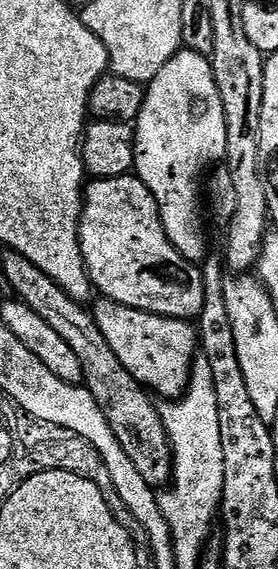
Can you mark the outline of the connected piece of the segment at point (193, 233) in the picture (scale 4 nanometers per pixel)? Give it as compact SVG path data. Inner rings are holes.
M181 49L177 51L174 57L170 57L170 61L166 61L166 65L162 65L162 70L158 72L158 77L154 77L146 84L144 104L136 118L134 130L136 133L136 165L134 171L139 179L146 185L146 189L150 189L150 193L158 205L160 216L162 217L162 225L166 229L166 237L170 237L170 241L176 246L178 253L182 253L182 257L186 257L186 261L197 265L203 264L204 260L207 259L210 254L210 248L208 248L208 235L204 232L204 219L200 216L200 201L202 205L201 179L205 172L215 168L226 156L226 113L222 109L222 97L218 93L218 85L214 81L214 69L212 68L211 58L207 55L199 55L187 49Z

